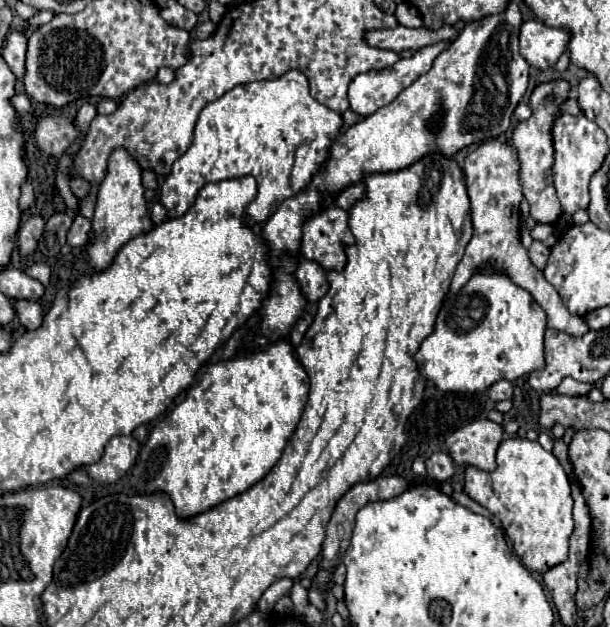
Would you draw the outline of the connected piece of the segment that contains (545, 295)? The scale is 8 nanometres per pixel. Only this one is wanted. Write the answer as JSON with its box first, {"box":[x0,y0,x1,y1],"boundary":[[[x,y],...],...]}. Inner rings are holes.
{"box":[447,139,587,335],"boundary":[[[491,139],[483,145],[479,145],[473,153],[467,155],[463,163],[463,175],[467,185],[467,195],[471,199],[471,217],[473,217],[473,237],[465,249],[465,255],[461,263],[455,269],[453,281],[447,296],[457,293],[465,281],[469,281],[471,275],[475,275],[477,269],[485,267],[487,263],[493,263],[497,269],[507,273],[511,281],[523,289],[527,289],[533,299],[543,307],[547,313],[547,327],[557,329],[569,335],[583,335],[587,333],[587,325],[581,317],[573,317],[559,293],[549,285],[549,281],[543,277],[543,271],[539,271],[527,257],[527,249],[521,245],[519,229],[521,229],[521,201],[523,201],[523,185],[519,179],[519,161],[517,151],[509,143],[501,143],[497,139]]]}

